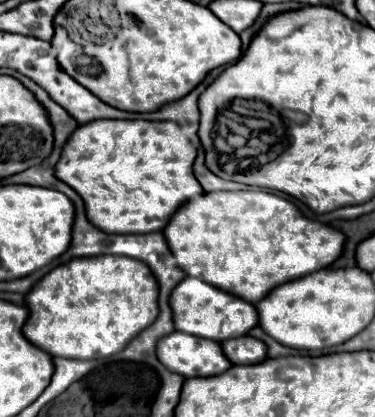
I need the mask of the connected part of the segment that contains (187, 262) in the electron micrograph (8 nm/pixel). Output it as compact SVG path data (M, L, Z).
M260 189L202 193L184 203L164 229L176 263L190 275L248 303L258 303L274 287L332 265L344 249L344 233L306 219L300 209Z

